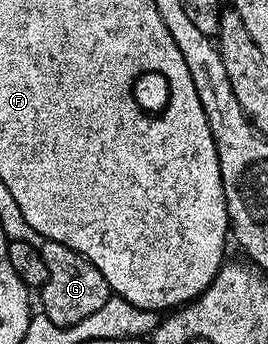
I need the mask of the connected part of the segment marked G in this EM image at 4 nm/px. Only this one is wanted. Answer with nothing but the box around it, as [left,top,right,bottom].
[40,240,110,328]

